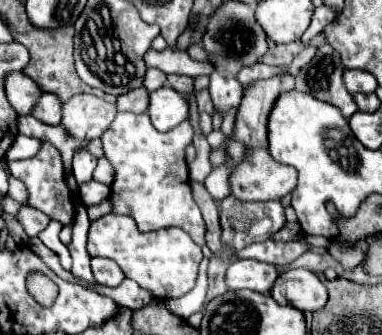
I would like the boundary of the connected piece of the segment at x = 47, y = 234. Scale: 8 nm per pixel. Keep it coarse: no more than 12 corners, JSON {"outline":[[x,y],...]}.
{"outline":[[51,220],[39,234],[49,250],[59,256],[65,270],[71,268],[67,246],[59,240],[61,224]]}

